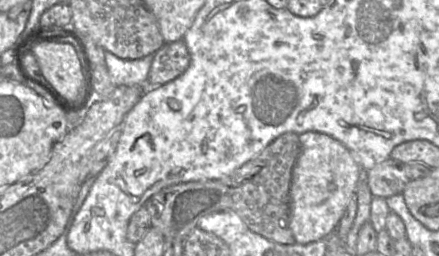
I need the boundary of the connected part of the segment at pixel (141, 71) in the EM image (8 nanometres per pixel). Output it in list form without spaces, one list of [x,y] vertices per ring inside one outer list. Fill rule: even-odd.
[[[105,51],[105,65],[114,86],[140,85],[149,88],[148,74],[154,54],[140,59],[122,59]]]

